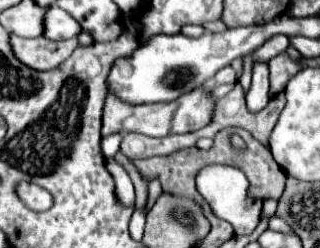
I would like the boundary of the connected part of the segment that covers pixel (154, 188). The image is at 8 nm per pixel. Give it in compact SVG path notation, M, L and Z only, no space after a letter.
M153 180L148 185L148 199L146 204L147 212L150 211L152 206L156 203L157 198L162 193L162 188L158 180Z

